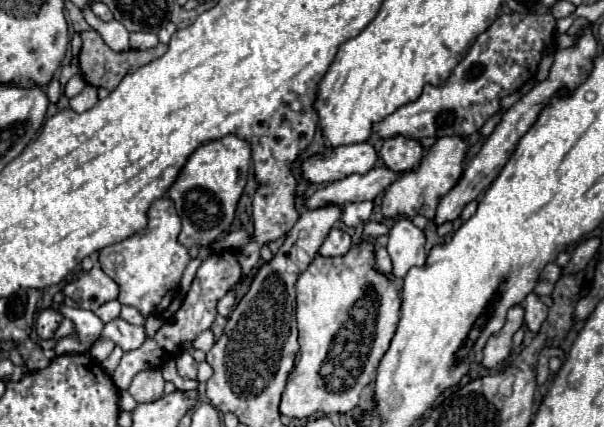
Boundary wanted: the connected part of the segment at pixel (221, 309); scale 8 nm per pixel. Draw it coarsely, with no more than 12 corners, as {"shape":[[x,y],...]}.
{"shape":[[234,291],[218,303],[218,315],[226,317],[236,303]]}

